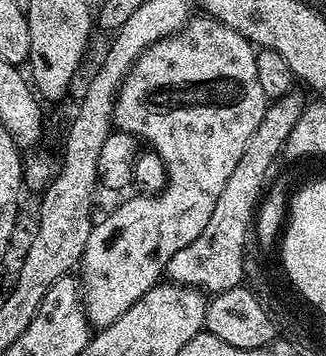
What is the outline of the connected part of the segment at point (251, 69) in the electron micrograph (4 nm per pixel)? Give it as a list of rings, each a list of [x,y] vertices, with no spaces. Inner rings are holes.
[[[207,16],[199,17],[193,17],[180,33],[174,34],[162,42],[157,42],[155,46],[151,46],[132,65],[126,80],[120,85],[120,91],[116,94],[116,103],[112,113],[115,129],[125,134],[133,135],[137,139],[143,140],[145,138],[148,141],[147,145],[155,150],[158,156],[162,156],[162,160],[168,166],[168,184],[160,194],[135,196],[136,198],[130,199],[129,202],[122,203],[117,210],[110,211],[101,222],[99,219],[93,225],[90,232],[90,240],[86,240],[86,252],[80,258],[78,267],[78,281],[82,287],[82,301],[88,315],[88,321],[93,327],[103,328],[114,324],[114,320],[118,320],[118,316],[122,316],[122,312],[126,312],[134,303],[142,300],[142,296],[146,296],[146,292],[150,292],[150,288],[157,286],[161,279],[165,277],[164,269],[166,264],[170,264],[172,257],[181,248],[186,248],[186,244],[190,244],[190,240],[197,238],[201,234],[202,228],[206,228],[210,215],[214,213],[214,204],[218,204],[218,196],[222,196],[222,188],[226,188],[226,180],[230,180],[230,172],[234,172],[234,168],[238,168],[238,160],[242,160],[242,152],[246,152],[246,144],[250,144],[250,136],[254,136],[258,124],[262,124],[262,116],[268,111],[270,99],[262,92],[262,84],[258,84],[256,50],[252,43],[247,42],[238,32],[234,32],[234,28],[230,28],[218,20]]]

